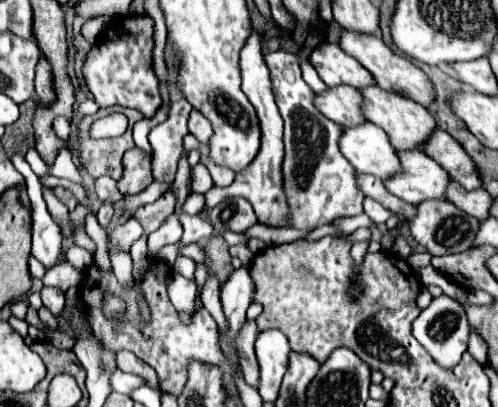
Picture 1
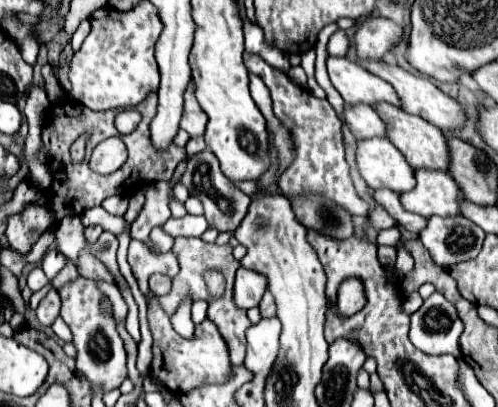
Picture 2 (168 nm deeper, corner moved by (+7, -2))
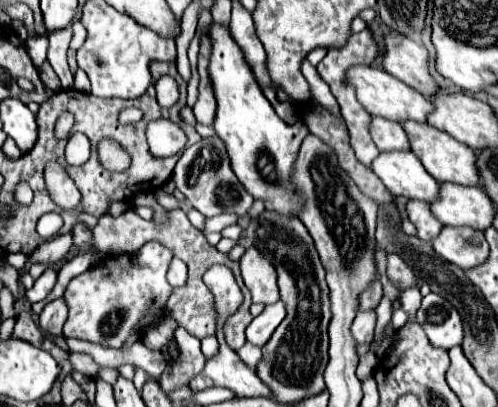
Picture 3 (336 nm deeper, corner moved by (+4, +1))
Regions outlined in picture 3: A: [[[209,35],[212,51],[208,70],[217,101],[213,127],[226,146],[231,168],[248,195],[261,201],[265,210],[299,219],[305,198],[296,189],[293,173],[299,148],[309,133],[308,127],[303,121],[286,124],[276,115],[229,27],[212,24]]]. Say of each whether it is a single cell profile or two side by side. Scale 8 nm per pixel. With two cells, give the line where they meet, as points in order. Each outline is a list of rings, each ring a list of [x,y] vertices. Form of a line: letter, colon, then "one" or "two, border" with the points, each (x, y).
A: one

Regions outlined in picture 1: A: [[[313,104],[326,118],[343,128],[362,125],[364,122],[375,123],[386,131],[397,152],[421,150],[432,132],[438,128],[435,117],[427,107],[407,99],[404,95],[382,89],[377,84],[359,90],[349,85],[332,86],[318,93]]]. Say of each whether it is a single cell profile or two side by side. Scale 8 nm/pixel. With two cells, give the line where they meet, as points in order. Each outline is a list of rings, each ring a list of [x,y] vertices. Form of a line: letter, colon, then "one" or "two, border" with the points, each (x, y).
A: two, border (359, 89), (359, 93), (362, 96), (362, 111), (367, 121)

